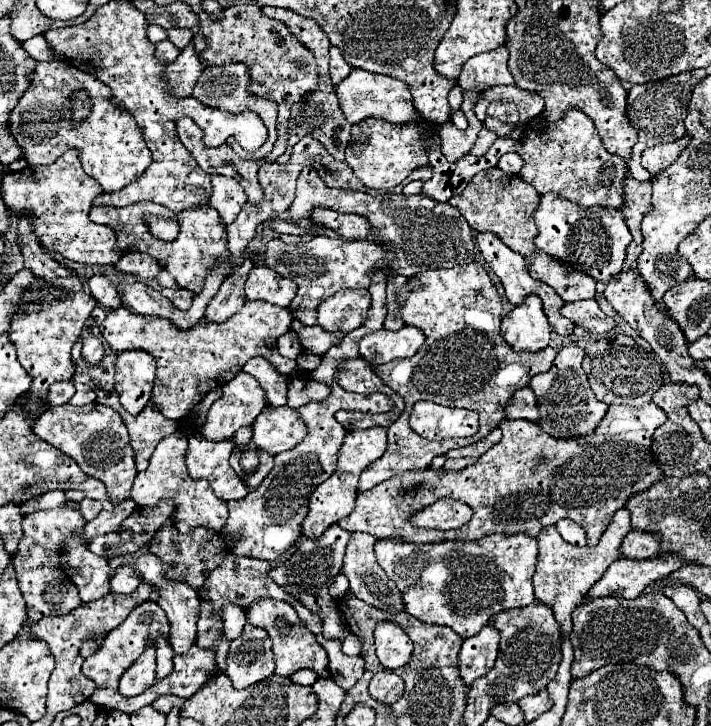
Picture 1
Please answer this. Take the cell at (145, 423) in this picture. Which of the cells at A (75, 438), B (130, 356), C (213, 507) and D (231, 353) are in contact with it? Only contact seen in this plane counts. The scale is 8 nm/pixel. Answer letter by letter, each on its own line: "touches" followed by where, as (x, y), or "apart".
A: touches (131, 445)
B: touches (138, 413)
C: touches (154, 449)
D: touches (164, 415)

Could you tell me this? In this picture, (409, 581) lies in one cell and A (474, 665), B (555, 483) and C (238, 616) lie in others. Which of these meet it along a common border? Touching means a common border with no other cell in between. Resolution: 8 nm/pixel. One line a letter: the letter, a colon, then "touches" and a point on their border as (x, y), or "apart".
A: touches (478, 633)
B: touches (458, 539)
C: apart

